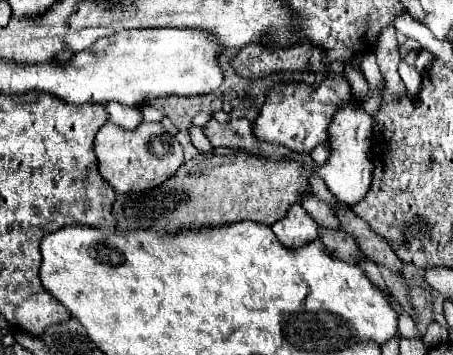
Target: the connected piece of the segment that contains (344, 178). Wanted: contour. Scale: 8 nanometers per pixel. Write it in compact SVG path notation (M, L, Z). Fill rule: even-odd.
M352 102L344 108L340 108L330 124L330 140L328 146L332 148L330 158L320 166L318 176L326 182L330 194L344 206L352 208L358 204L370 190L374 162L372 162L372 116L364 112L364 108L358 102Z

